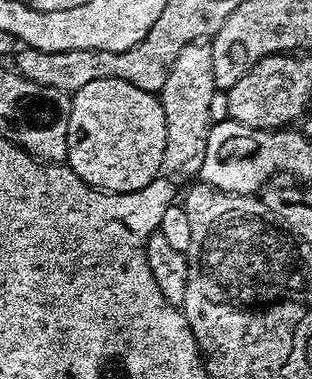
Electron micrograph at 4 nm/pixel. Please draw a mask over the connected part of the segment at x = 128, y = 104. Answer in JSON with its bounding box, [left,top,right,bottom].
[67,72,171,188]

